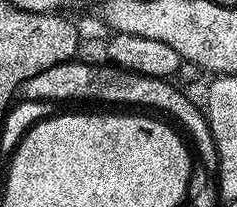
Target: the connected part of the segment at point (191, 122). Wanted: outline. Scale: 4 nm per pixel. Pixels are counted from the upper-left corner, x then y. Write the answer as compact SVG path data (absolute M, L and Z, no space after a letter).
M75 59L57 64L39 75L34 75L22 84L20 93L28 99L48 99L50 101L66 101L68 99L100 99L103 96L110 101L122 103L124 107L152 107L168 113L189 137L193 145L197 160L201 168L209 174L217 174L219 167L219 155L216 151L215 140L212 139L210 125L206 121L205 112L182 91L180 91L171 80L167 78L144 76L121 70L117 66L98 67L82 63Z

